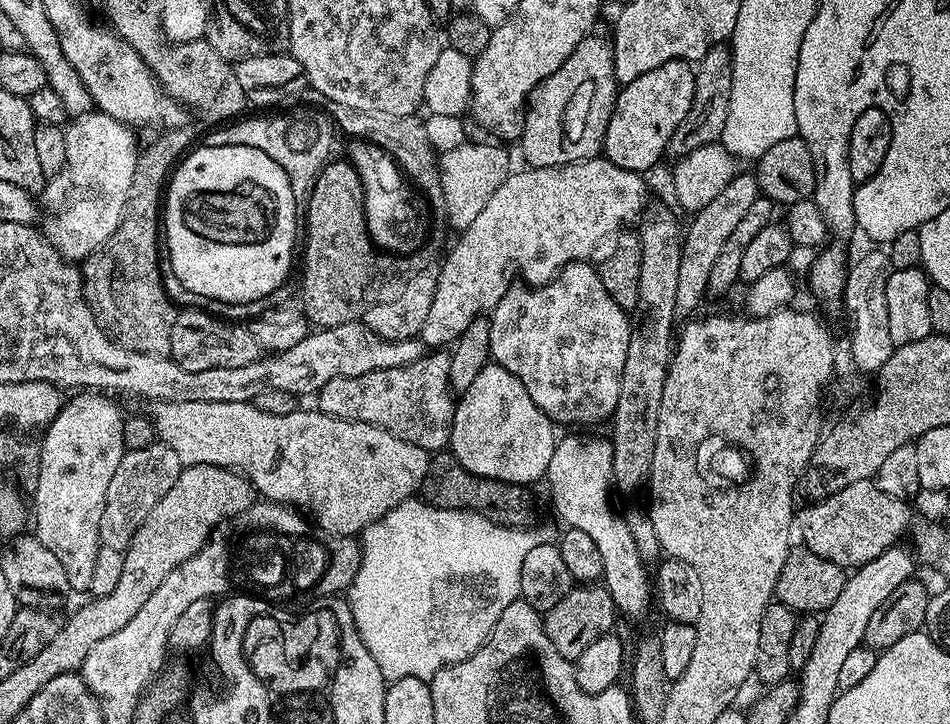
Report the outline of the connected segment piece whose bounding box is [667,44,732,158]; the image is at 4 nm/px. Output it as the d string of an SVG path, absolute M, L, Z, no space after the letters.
M719 44L709 50L701 60L695 61L694 102L690 102L690 110L686 118L682 118L682 126L674 130L668 143L667 155L681 158L688 152L698 150L707 144L717 143L726 126L726 114L730 114L730 86L732 85L732 49Z

